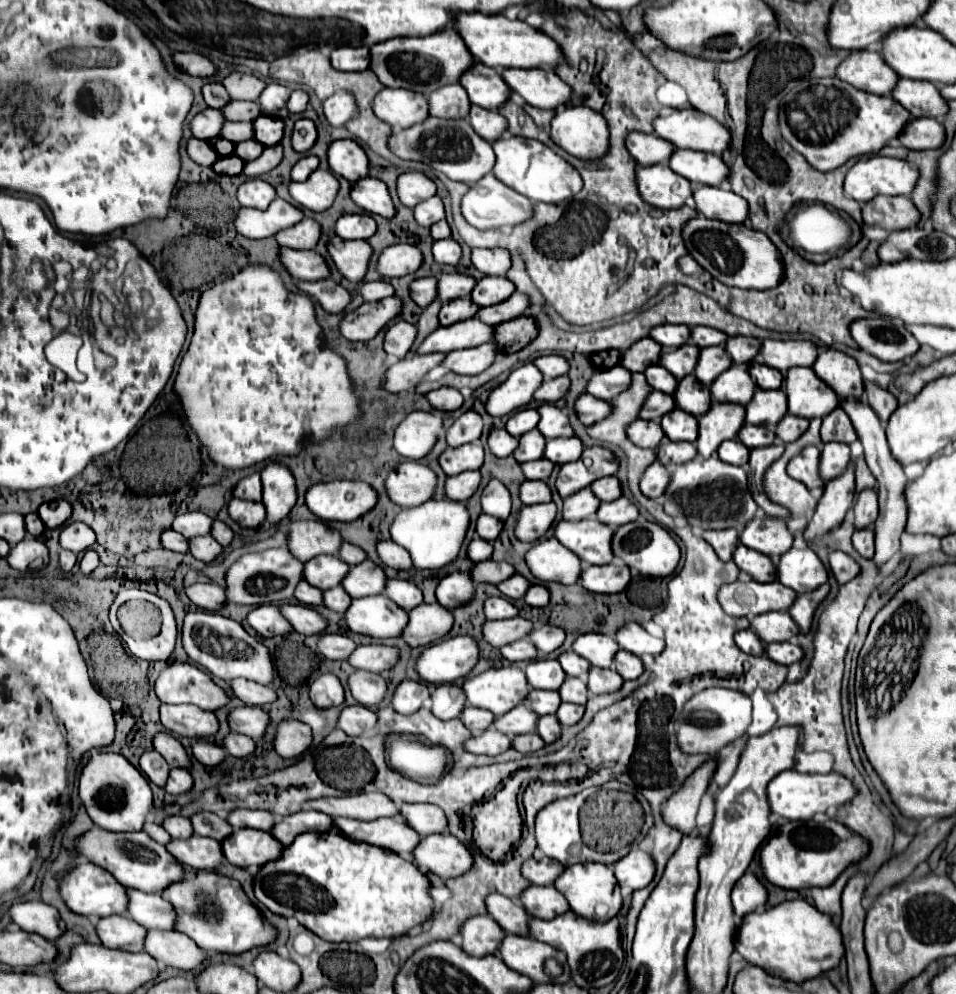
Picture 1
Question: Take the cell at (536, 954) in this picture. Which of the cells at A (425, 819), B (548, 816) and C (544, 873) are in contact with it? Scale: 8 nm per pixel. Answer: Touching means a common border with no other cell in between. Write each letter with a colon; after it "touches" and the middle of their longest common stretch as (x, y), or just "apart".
A: apart
B: apart
C: apart

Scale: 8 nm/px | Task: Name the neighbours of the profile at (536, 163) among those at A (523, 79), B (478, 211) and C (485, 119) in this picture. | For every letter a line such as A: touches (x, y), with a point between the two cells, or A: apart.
A: apart
B: touches (512, 188)
C: touches (496, 138)

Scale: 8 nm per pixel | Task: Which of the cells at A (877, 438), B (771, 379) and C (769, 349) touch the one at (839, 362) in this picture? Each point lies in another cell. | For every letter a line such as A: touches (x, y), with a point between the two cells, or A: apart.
A: touches (852, 397)
B: apart
C: touches (816, 356)

